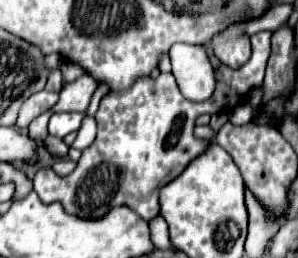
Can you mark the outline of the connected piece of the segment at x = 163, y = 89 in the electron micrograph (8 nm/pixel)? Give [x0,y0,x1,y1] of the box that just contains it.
[34,31,272,223]

